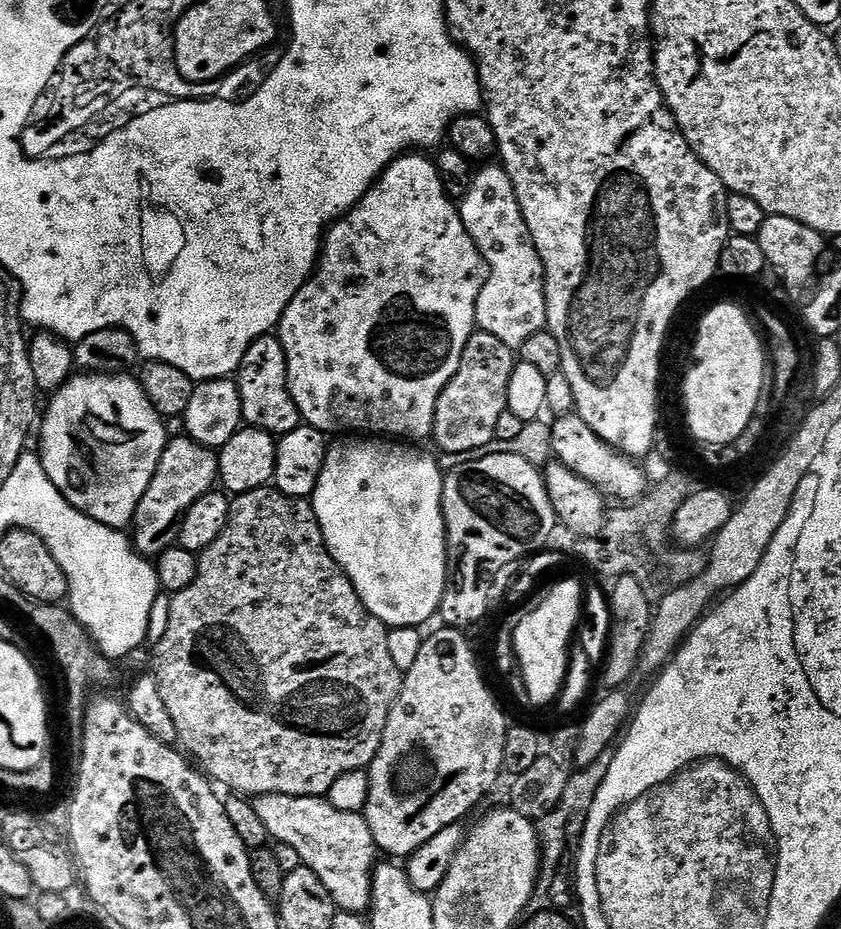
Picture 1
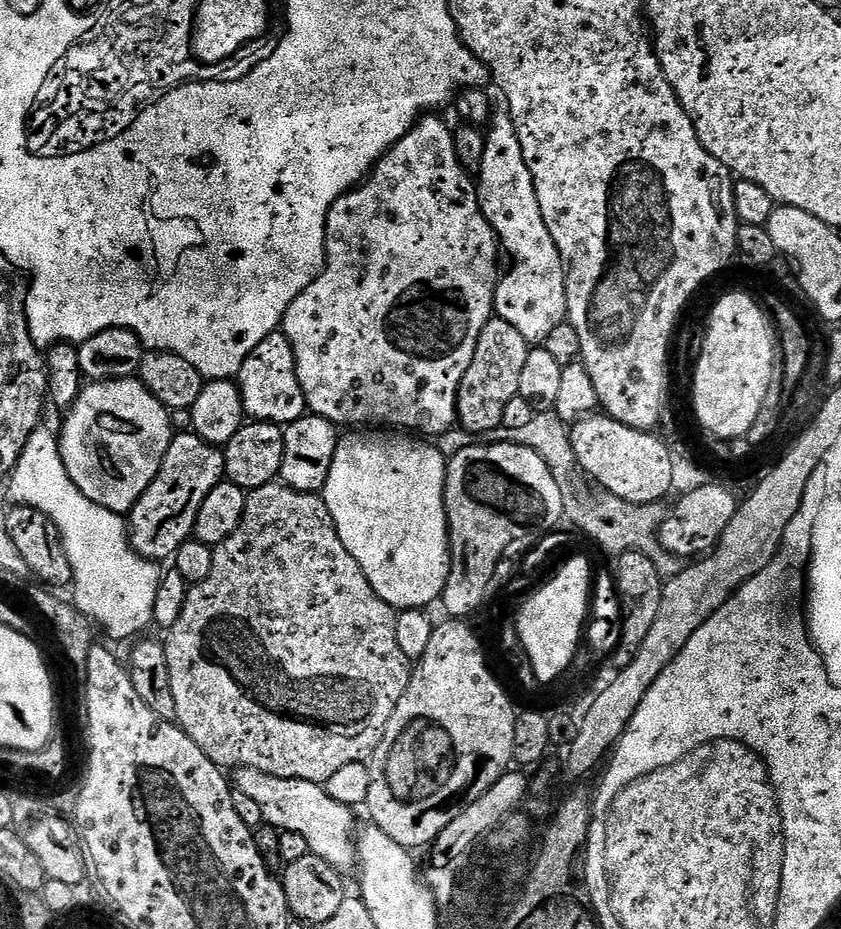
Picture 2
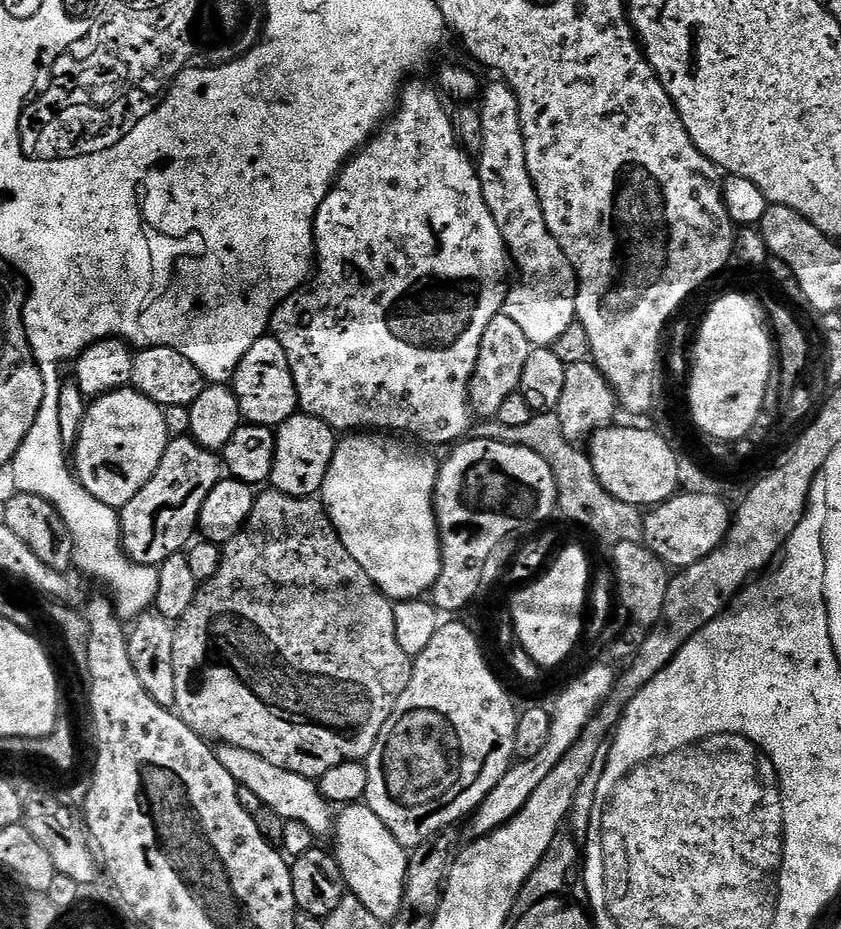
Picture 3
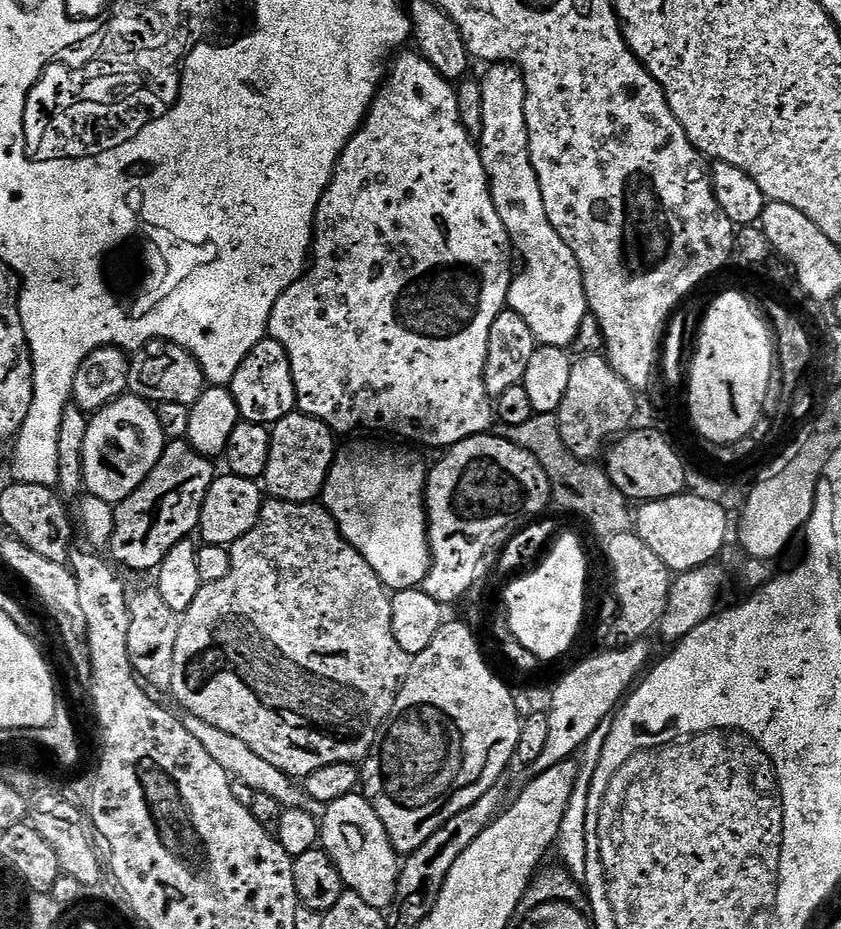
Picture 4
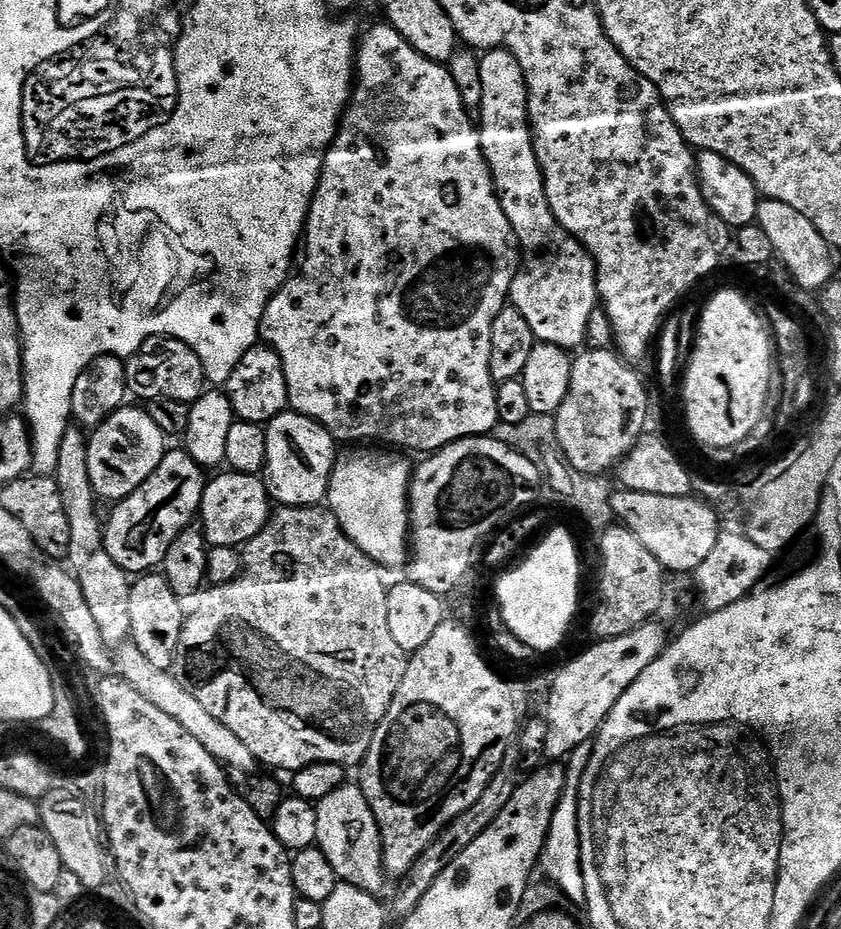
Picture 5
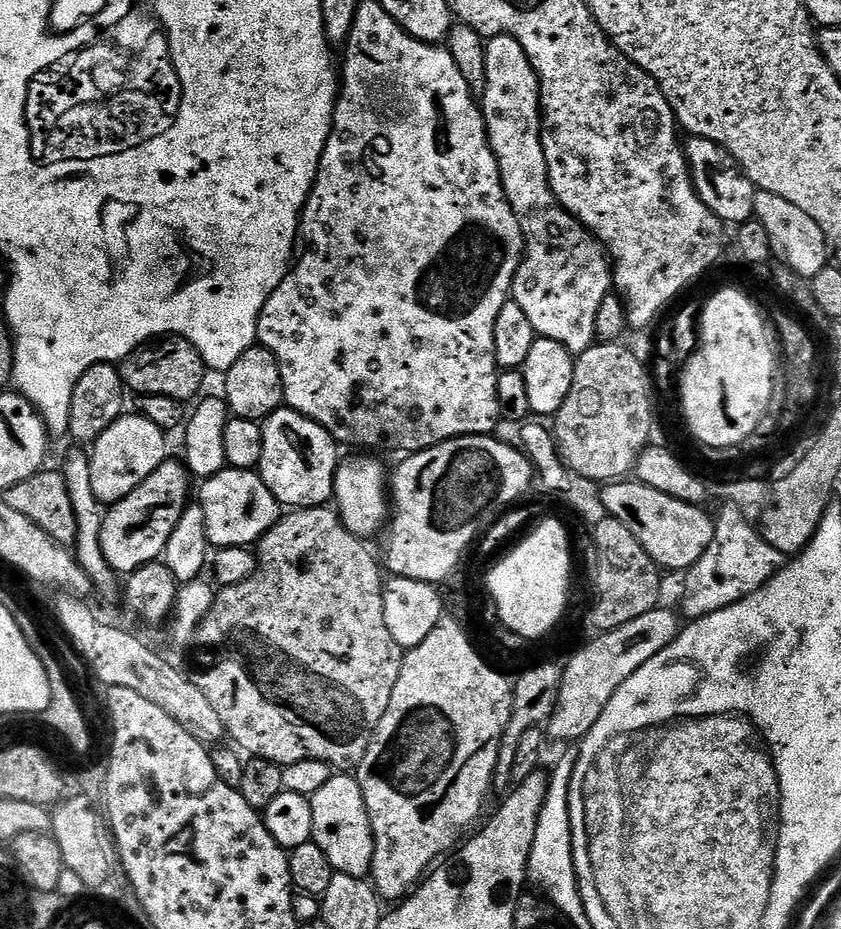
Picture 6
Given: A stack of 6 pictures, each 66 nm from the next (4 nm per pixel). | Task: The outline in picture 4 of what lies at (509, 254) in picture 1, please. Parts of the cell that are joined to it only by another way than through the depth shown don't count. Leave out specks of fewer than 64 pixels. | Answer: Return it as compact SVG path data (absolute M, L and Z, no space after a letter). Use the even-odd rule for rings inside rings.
M496 62L480 80L482 90L482 130L478 137L478 147L482 166L488 175L488 189L494 202L494 210L498 210L498 218L502 218L502 226L506 226L508 236L512 239L513 249L524 259L524 269L517 271L512 278L508 291L507 307L519 314L522 322L530 326L537 341L549 348L567 349L575 342L580 332L583 319L589 316L588 299L584 293L584 275L578 266L578 258L574 258L574 250L550 226L550 218L546 218L546 206L542 206L542 190L538 186L538 174L534 174L534 166L530 162L528 149L528 131L524 117L524 76L512 62Z

